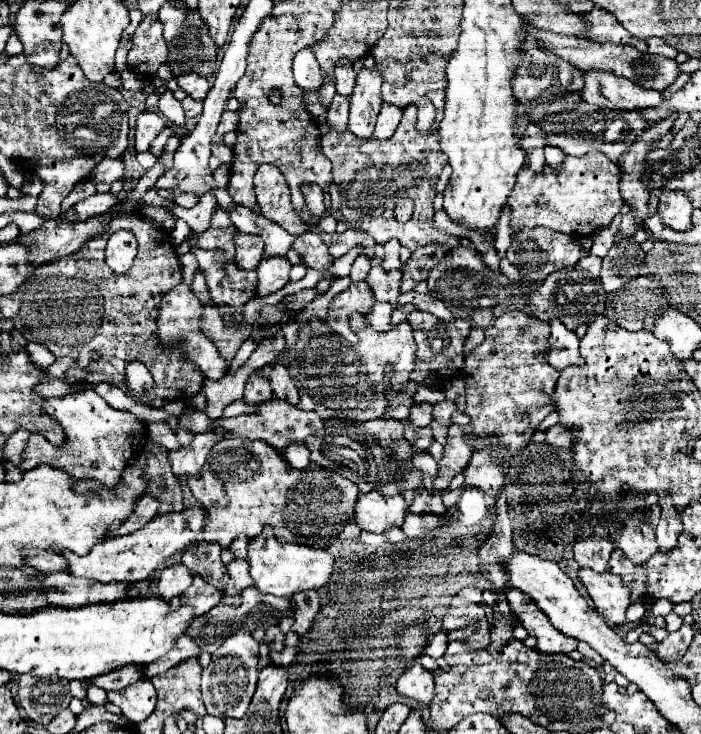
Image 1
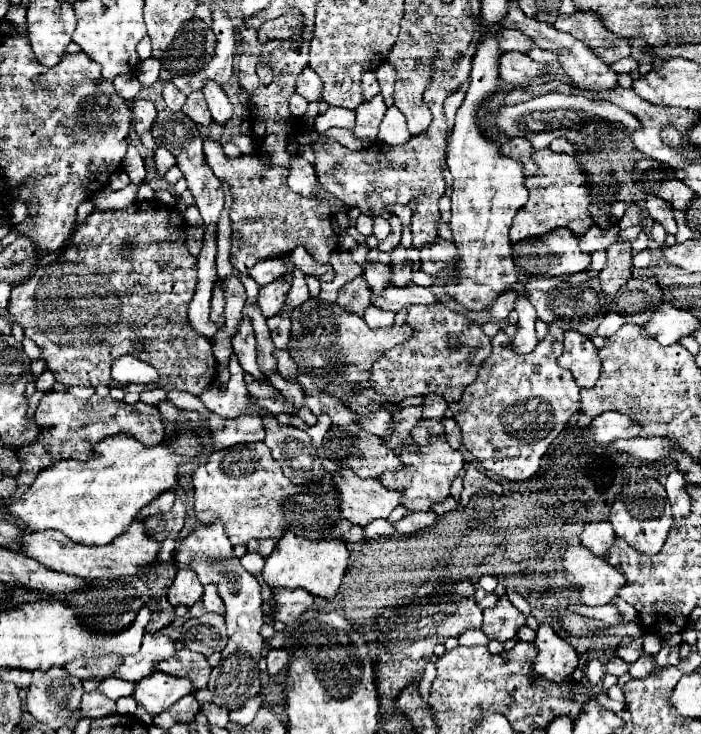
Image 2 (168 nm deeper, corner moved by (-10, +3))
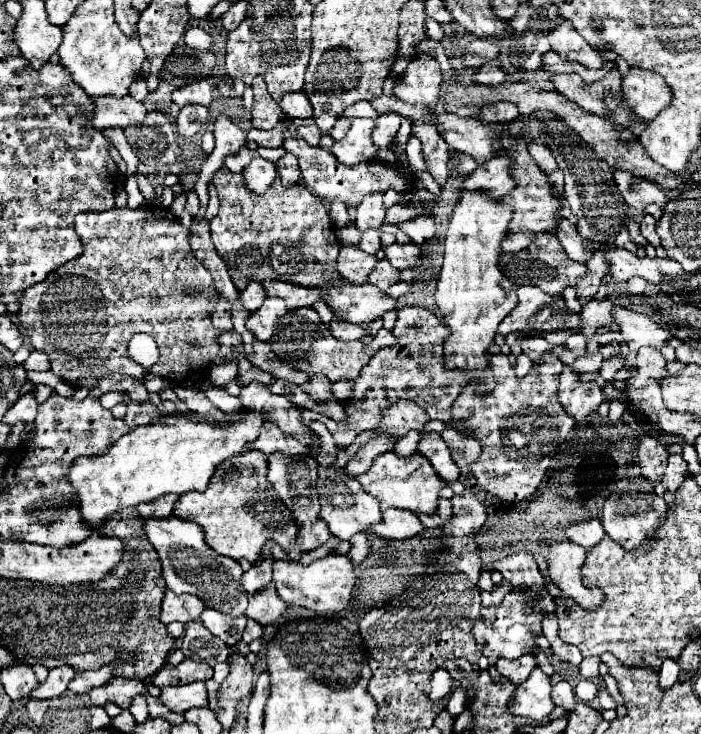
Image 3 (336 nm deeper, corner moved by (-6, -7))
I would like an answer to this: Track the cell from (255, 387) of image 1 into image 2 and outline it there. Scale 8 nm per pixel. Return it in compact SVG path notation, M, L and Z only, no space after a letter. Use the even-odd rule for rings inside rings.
M245 302L245 308L243 308L243 316L251 320L253 324L253 330L255 330L255 338L257 338L257 362L263 370L263 374L271 374L277 364L275 364L275 356L273 356L273 340L271 340L271 334L269 334L269 328L267 328L267 320L265 316L259 312L259 306L253 306L249 302Z

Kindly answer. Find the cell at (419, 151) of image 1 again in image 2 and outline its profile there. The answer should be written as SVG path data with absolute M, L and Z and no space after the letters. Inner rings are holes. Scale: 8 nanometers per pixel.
M475 20L475 36L469 48L459 56L459 64L449 74L439 74L439 78L425 90L427 106L431 108L433 122L427 132L413 136L403 146L389 146L389 144L371 144L365 150L347 150L333 138L325 142L313 142L311 148L315 152L315 174L319 184L331 192L337 200L347 206L357 206L363 214L377 216L385 206L391 204L409 204L415 200L417 206L413 208L413 248L421 248L425 242L433 242L437 234L437 220L439 220L439 198L445 194L445 130L447 120L443 114L445 98L467 81L471 70L471 60L475 56L477 42L481 38L481 22Z

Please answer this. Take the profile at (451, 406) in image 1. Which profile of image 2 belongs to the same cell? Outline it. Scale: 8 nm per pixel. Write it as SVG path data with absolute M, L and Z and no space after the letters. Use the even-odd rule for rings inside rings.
M427 394L427 396L423 396L423 414L421 414L421 418L443 420L443 414L445 414L447 408L449 408L449 404L443 398L439 398L435 394Z

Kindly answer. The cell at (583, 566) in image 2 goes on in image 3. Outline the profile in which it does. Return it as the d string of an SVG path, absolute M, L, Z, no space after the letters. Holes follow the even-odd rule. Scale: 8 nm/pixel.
M559 542L549 548L547 566L551 580L569 596L575 604L587 610L595 610L603 602L603 590L589 588L583 582L581 566L585 562L585 550L573 542Z

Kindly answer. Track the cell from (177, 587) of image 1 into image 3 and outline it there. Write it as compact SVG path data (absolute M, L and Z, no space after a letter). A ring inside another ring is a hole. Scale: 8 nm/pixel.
M171 590L165 592L163 604L161 604L161 622L193 622L199 618L205 604L191 594L173 594Z

